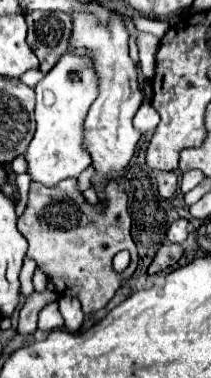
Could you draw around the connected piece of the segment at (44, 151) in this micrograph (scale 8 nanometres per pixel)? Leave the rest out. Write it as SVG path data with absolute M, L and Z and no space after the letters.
M73 50L63 54L53 70L35 86L35 94L37 130L25 154L29 164L27 172L31 174L31 180L47 186L57 184L63 178L77 178L91 164L83 142L83 122L89 106L97 98L97 72L93 64L89 64L89 54L79 56Z

